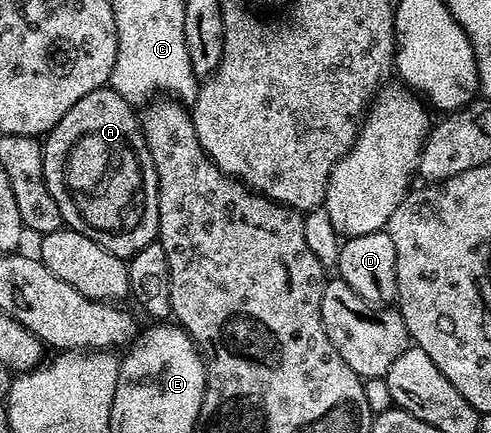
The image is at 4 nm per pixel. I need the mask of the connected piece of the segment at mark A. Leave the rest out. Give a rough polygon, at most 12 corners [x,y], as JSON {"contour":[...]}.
{"contour":[[105,85],[43,140],[64,227],[129,260],[157,242],[158,173]]}

